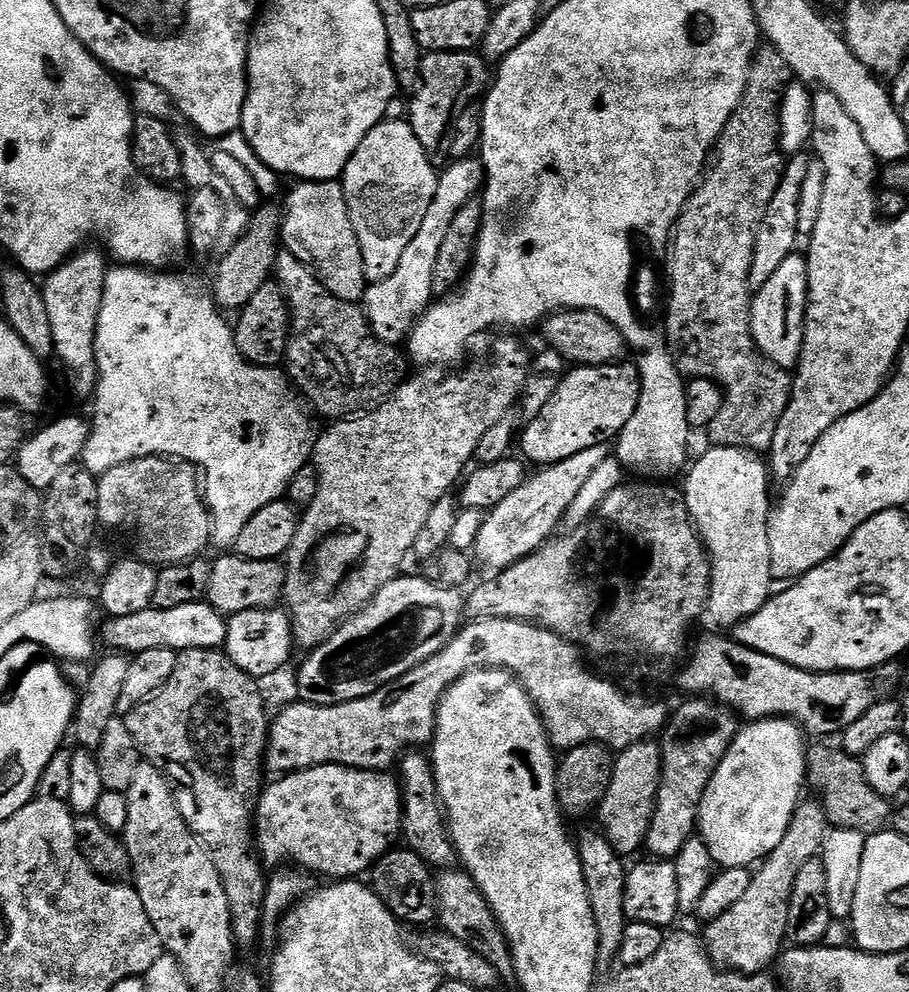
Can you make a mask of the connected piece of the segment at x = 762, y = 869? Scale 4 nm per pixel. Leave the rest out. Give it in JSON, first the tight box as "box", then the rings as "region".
{"box":[706,838,814,974],"region":[[[782,838],[778,846],[769,851],[766,859],[755,869],[752,877],[752,884],[742,898],[730,906],[726,914],[722,914],[718,919],[711,921],[707,925],[708,940],[706,939],[707,955],[712,957],[712,963],[724,970],[731,970],[741,974],[760,974],[773,967],[774,961],[780,956],[786,944],[788,934],[788,902],[790,894],[794,888],[794,878],[798,878],[798,870],[806,866],[806,862],[814,859],[814,845],[808,840],[789,840]]]}

